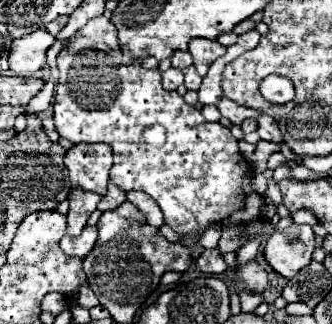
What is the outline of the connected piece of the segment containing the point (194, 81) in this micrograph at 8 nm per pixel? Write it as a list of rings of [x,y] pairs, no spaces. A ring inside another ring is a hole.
[[[191,65],[191,67],[185,69],[183,73],[185,73],[185,87],[191,89],[191,91],[197,91],[197,89],[201,87],[201,81],[203,81],[203,79],[201,79],[201,75],[195,71],[195,67]]]

